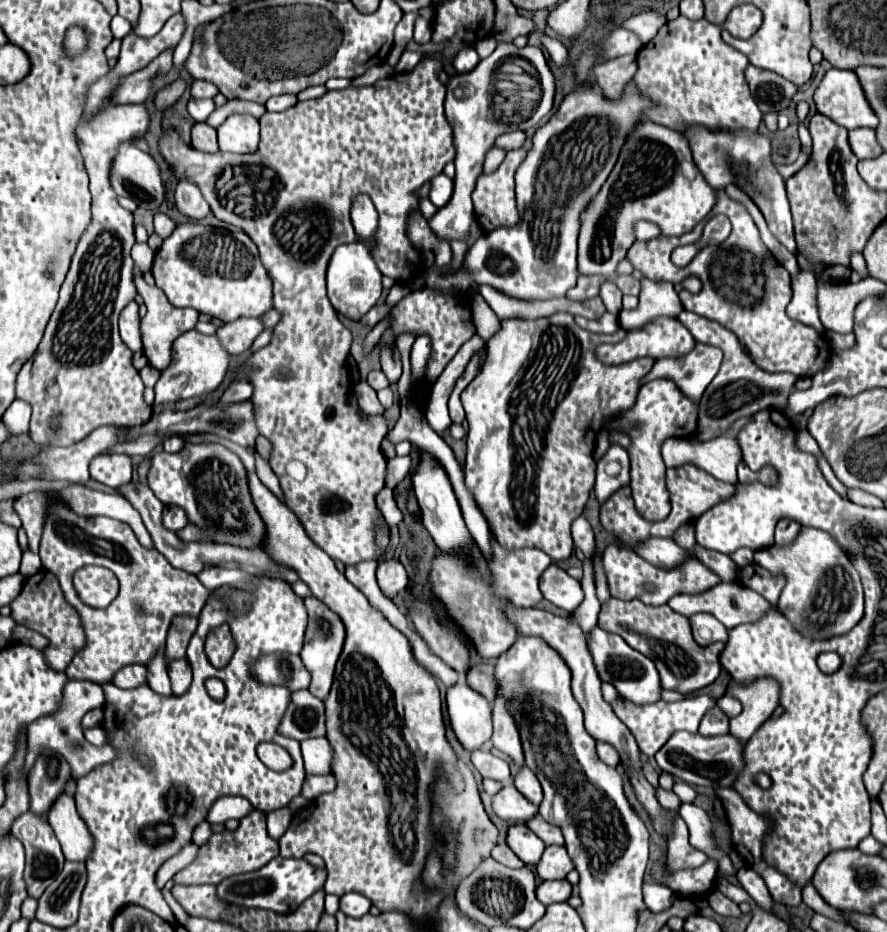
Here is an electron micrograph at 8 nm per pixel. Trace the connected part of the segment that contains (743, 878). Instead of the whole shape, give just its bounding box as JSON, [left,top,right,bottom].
[736,866,772,910]

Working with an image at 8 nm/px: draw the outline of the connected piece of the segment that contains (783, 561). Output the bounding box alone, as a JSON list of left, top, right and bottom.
[754,528,864,638]

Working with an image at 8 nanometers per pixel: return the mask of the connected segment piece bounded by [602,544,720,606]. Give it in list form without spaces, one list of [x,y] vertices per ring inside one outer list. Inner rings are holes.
[[[610,544],[604,550],[602,566],[604,566],[610,596],[614,596],[618,600],[638,598],[638,600],[642,600],[644,604],[650,604],[650,606],[666,604],[674,594],[704,592],[704,590],[708,590],[708,588],[712,588],[720,582],[720,578],[714,572],[710,572],[700,560],[696,560],[696,564],[688,564],[688,568],[674,568],[672,572],[664,572],[662,568],[656,568],[650,562],[646,562],[644,558],[640,558],[634,550],[620,548],[616,544]],[[648,586],[652,586],[652,592],[648,592]]]

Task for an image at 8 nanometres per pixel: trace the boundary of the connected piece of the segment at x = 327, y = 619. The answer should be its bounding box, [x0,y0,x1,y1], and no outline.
[300,598,344,700]

